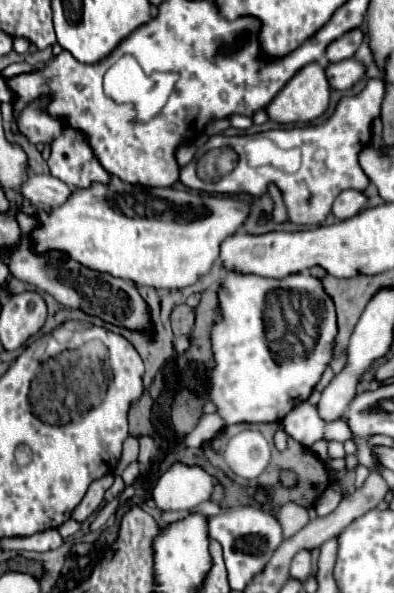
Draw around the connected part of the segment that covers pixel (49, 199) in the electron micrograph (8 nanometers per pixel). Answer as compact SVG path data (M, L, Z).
M32 174L28 184L24 184L24 196L40 208L58 208L72 196L72 192L74 190L68 184L48 174Z

